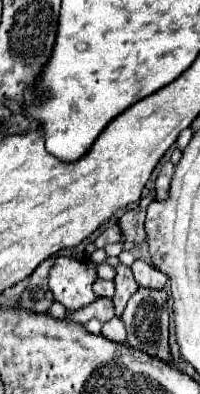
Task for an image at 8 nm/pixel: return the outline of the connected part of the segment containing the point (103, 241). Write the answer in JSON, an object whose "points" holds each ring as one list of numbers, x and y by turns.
{"points":[[116,223,116,225,110,225,106,231,100,233,100,237,96,239,96,247,104,247,108,243,118,243,118,241,122,241,122,231]]}

